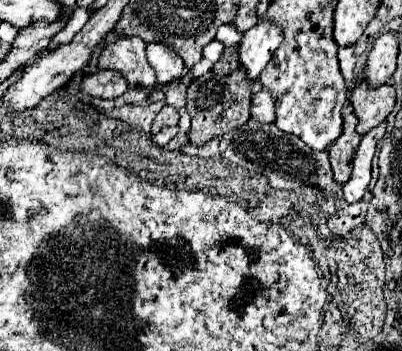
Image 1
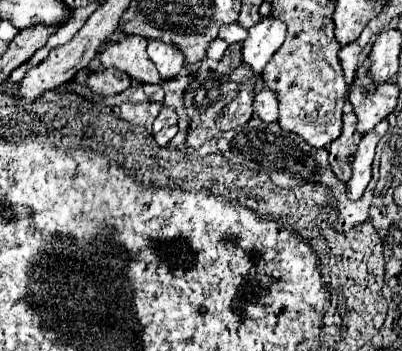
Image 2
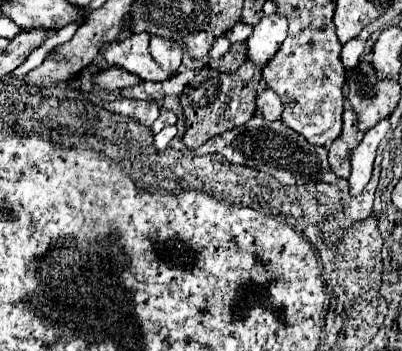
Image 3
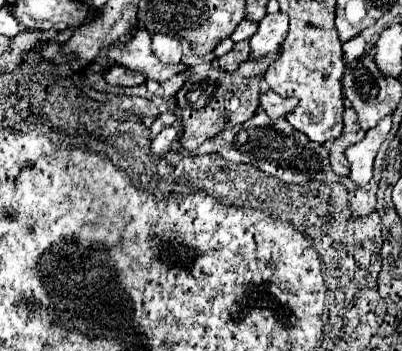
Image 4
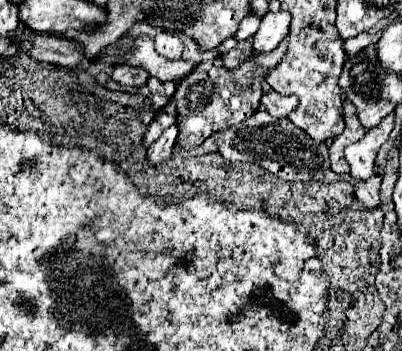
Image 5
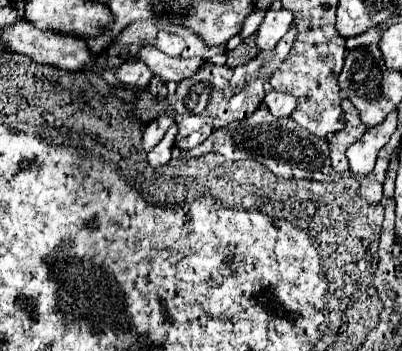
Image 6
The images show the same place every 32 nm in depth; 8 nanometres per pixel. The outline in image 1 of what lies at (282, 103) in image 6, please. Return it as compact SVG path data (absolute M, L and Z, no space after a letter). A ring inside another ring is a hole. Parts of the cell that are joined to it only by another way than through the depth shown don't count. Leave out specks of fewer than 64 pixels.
M262 88L260 92L254 94L252 106L250 106L252 118L256 118L258 122L274 122L274 118L276 118L274 110L276 110L276 104L266 88Z

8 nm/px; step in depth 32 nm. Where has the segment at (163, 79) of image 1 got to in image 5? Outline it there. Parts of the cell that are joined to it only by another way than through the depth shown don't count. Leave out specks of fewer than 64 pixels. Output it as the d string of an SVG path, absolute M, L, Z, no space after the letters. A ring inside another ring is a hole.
M158 32L154 36L154 48L160 56L164 56L166 60L180 60L182 56L182 40L176 34L168 34L168 32Z

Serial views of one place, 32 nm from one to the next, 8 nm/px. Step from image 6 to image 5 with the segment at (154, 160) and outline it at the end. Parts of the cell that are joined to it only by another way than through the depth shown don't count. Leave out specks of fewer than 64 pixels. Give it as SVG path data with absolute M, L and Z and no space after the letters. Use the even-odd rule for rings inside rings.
M170 126L170 128L166 128L160 134L160 138L148 148L148 158L152 160L152 164L164 162L172 154L172 146L176 142L176 136L178 136L178 128L176 126Z

